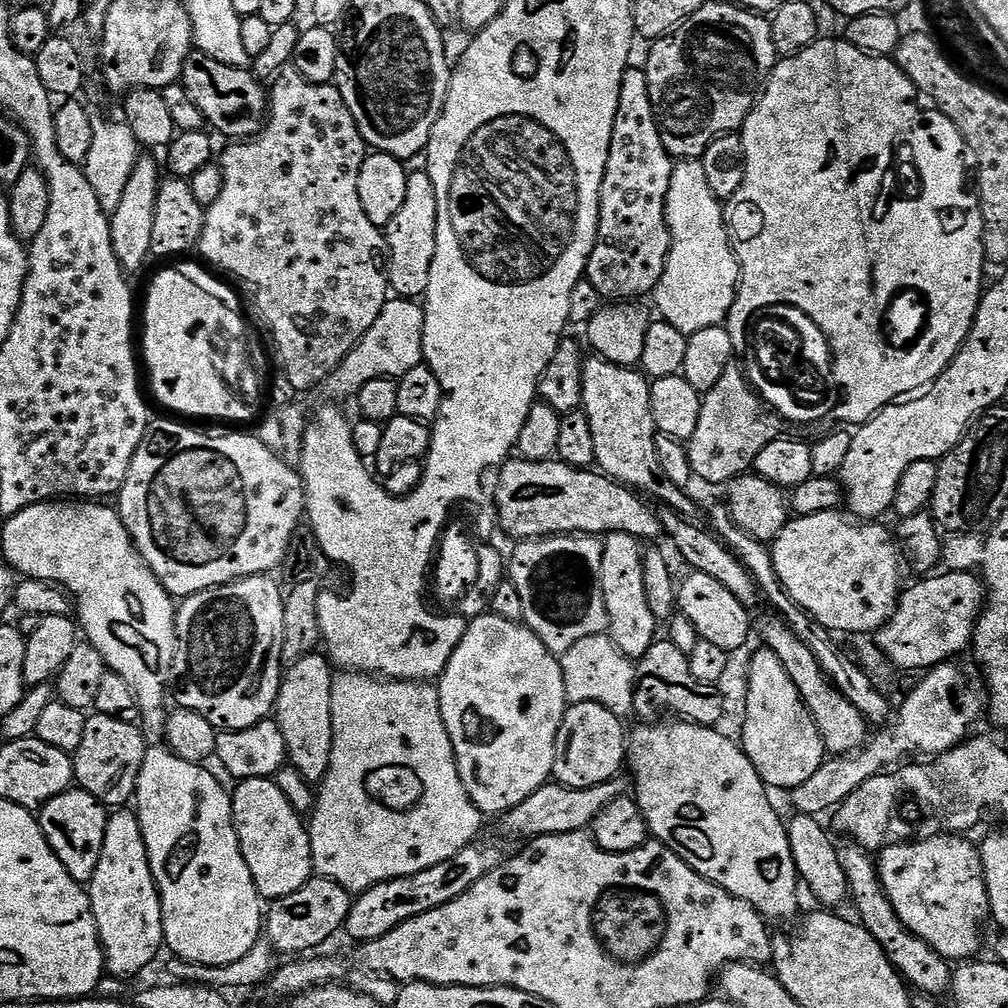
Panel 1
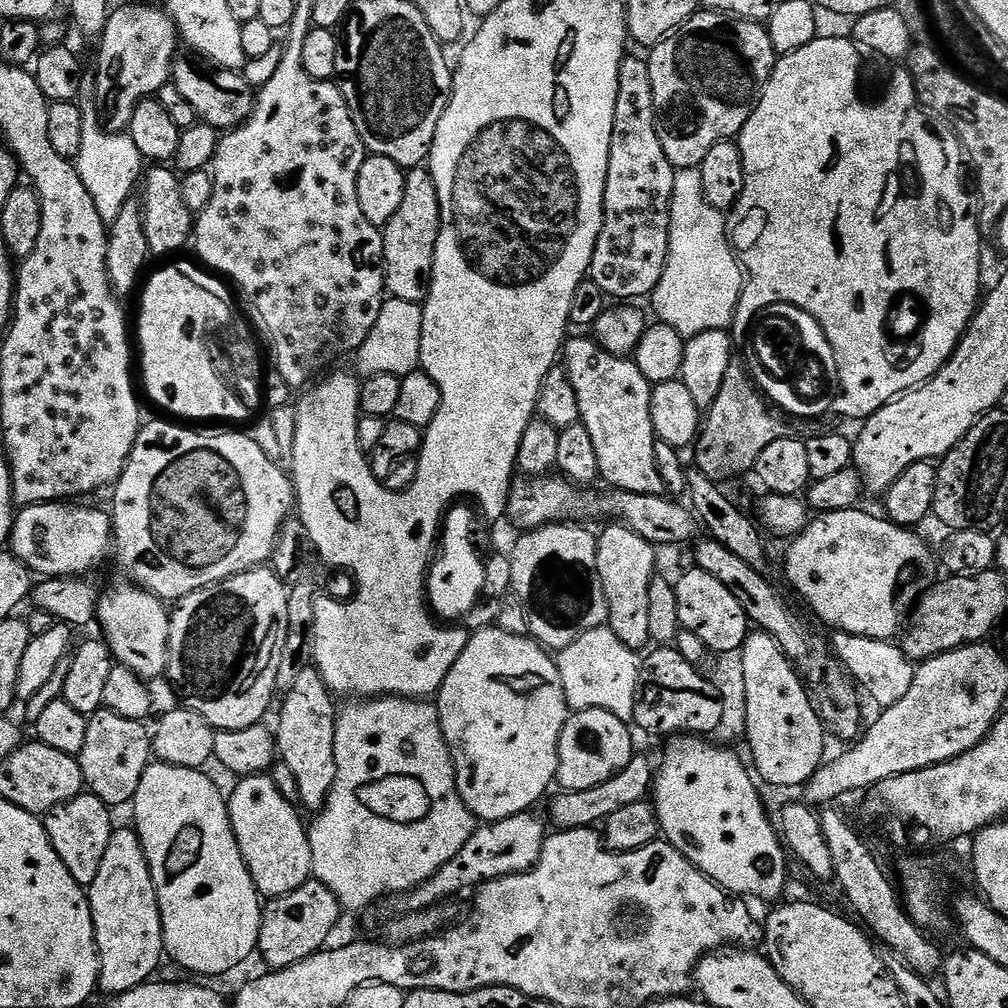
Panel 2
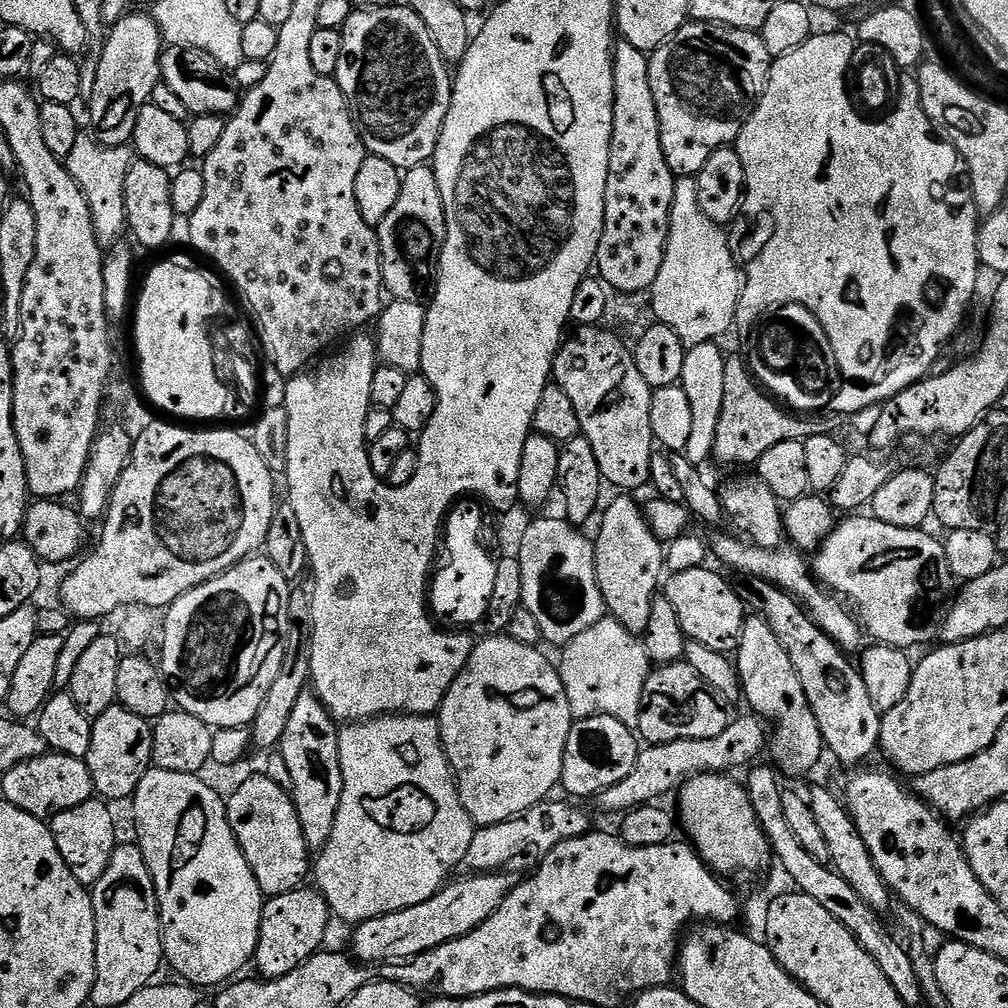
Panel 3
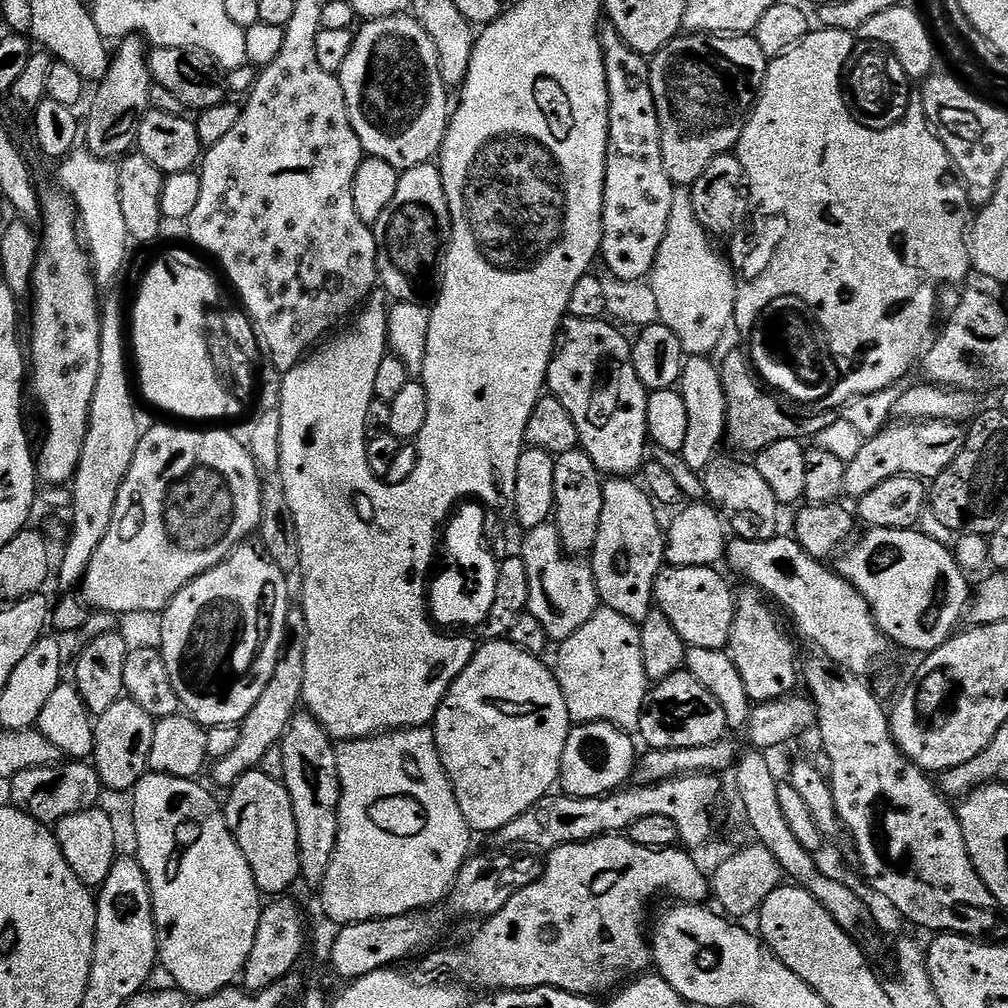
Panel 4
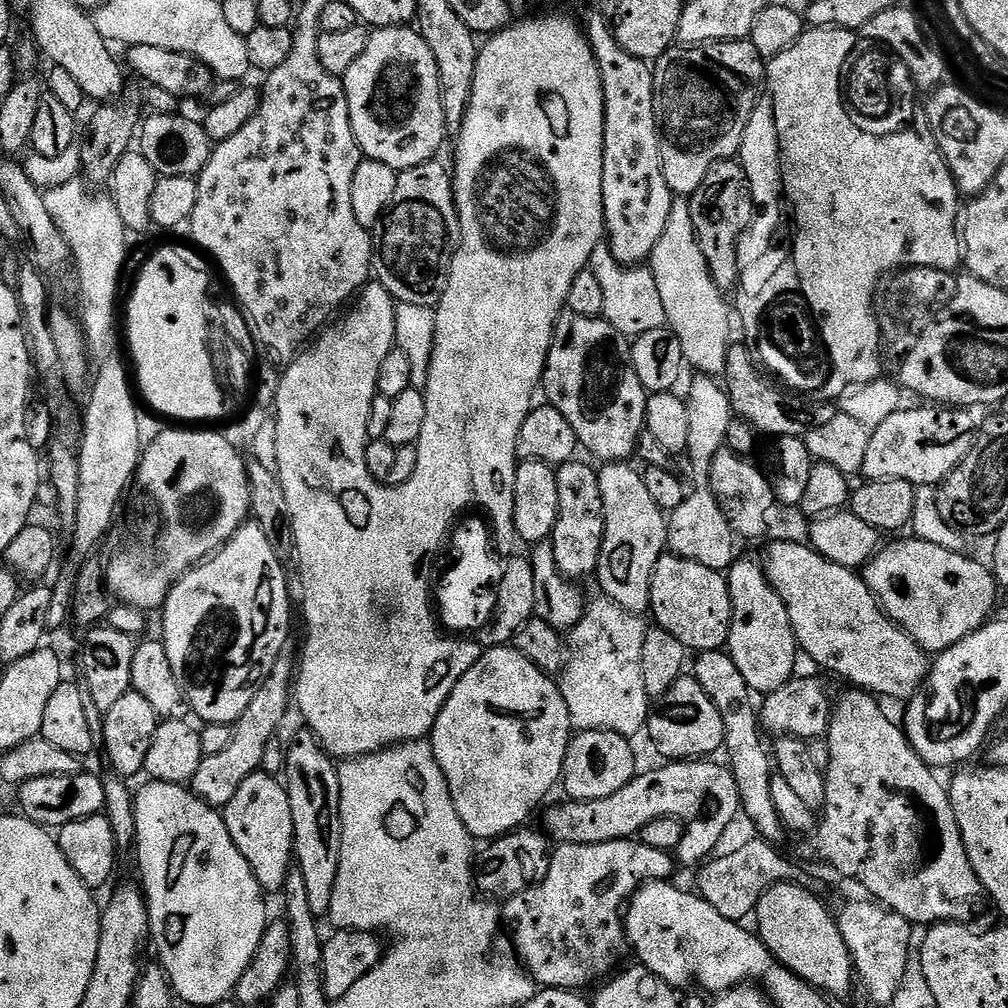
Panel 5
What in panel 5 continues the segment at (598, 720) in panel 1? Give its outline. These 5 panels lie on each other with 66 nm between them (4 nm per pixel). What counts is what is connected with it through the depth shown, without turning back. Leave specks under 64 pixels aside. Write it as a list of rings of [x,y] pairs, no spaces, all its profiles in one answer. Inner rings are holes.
[[[586,730],[576,732],[568,743],[564,759],[562,789],[568,800],[593,800],[610,798],[610,794],[622,790],[638,775],[636,752],[632,749],[633,741],[622,734],[606,730]]]

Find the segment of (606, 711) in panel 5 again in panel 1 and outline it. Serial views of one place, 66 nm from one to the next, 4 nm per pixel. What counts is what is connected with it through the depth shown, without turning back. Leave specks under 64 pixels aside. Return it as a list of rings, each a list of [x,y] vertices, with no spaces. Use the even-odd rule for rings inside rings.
[[[607,634],[582,638],[582,642],[574,642],[570,650],[559,657],[562,666],[562,678],[566,686],[566,698],[569,704],[594,702],[598,706],[606,706],[614,715],[628,718],[633,715],[634,690],[636,689],[636,670],[633,661],[614,646]]]

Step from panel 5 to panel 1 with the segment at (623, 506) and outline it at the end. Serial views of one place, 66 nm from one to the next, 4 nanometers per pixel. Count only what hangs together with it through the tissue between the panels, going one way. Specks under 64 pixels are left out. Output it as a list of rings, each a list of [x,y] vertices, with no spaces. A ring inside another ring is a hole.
[[[614,532],[603,537],[602,550],[602,598],[606,598],[608,615],[607,636],[622,650],[622,654],[633,662],[639,662],[658,639],[658,622],[650,614],[650,602],[646,602],[646,585],[642,579],[644,552],[641,541],[628,533]]]

